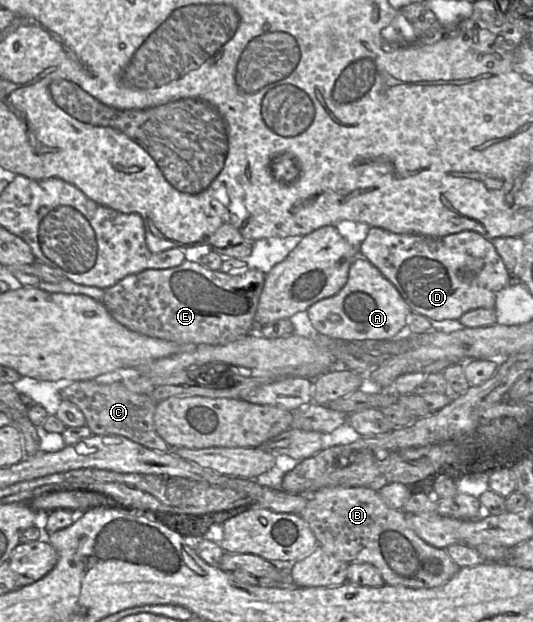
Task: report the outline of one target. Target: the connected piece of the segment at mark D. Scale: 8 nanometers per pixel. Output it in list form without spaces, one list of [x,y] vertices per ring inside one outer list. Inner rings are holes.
[[[370,227],[359,246],[359,255],[368,259],[396,287],[411,313],[427,317],[434,325],[455,325],[466,312],[477,308],[494,308],[498,292],[508,285],[510,271],[491,240],[465,230],[444,237],[398,234],[379,227]]]

